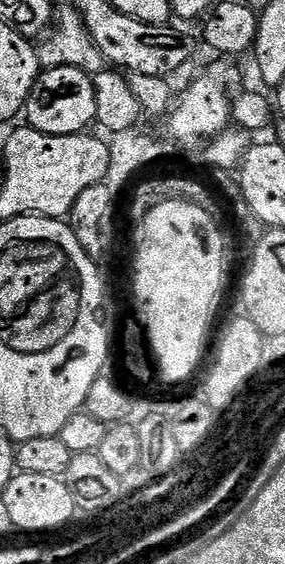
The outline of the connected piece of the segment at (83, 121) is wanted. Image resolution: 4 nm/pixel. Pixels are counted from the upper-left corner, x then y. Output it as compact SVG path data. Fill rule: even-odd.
M50 67L42 70L37 77L37 84L31 89L29 100L23 108L23 115L28 126L48 135L80 135L94 126L95 89L93 76L88 71L74 67Z

